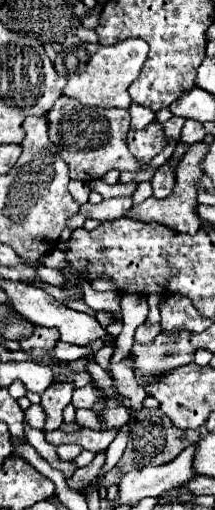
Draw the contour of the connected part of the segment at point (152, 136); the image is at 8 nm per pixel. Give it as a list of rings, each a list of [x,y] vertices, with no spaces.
[[[159,121],[149,123],[141,131],[129,131],[129,151],[133,157],[141,159],[141,163],[149,163],[163,147],[165,147],[165,133]]]

